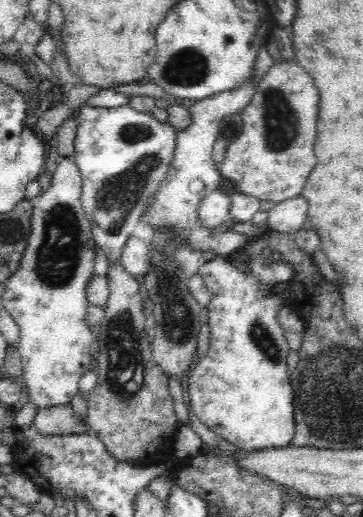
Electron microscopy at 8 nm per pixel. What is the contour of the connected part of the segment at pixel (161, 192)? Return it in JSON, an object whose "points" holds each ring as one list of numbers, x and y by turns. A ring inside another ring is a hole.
{"points":[[249,79,235,90,217,94,201,101,187,103,187,109,191,113,189,126,184,128,177,135,177,150,171,170,167,178,161,182,161,188,153,196,153,202,147,206,145,214,152,214,152,228,167,230,169,226,179,226,171,228,175,234,186,234,190,238,193,246,205,250,215,250,218,255,235,255,246,246,245,237,232,231,216,231,205,228,198,219,197,207,200,200,207,194,221,188,224,180,218,170,218,164,212,159,212,148,218,136,218,124,223,116,238,113,244,106,249,104,256,84,251,85]]}

